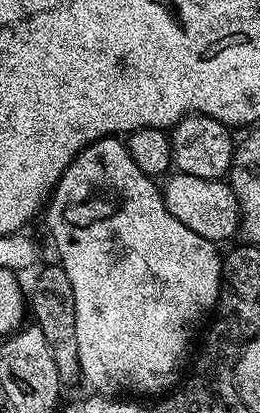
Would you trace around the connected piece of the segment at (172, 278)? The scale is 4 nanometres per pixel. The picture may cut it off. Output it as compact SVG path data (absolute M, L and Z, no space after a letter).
M118 137L98 139L95 143L89 143L69 163L68 169L64 169L60 181L54 187L48 200L48 206L44 211L45 215L46 227L50 230L51 237L54 238L55 249L58 250L57 262L64 269L64 273L68 273L68 281L72 281L72 293L76 301L76 349L80 357L82 379L85 382L90 382L89 390L107 397L125 395L130 397L154 395L150 397L158 397L169 392L179 382L178 370L183 370L184 367L182 363L183 350L188 348L195 336L199 334L200 328L203 326L202 318L206 314L207 318L218 306L224 260L221 254L218 256L219 248L212 241L192 233L188 229L188 225L180 225L180 221L176 221L176 217L172 217L172 213L168 213L168 209L162 201L159 184L151 176L140 173L140 169L132 161L132 155L128 153L125 142Z

